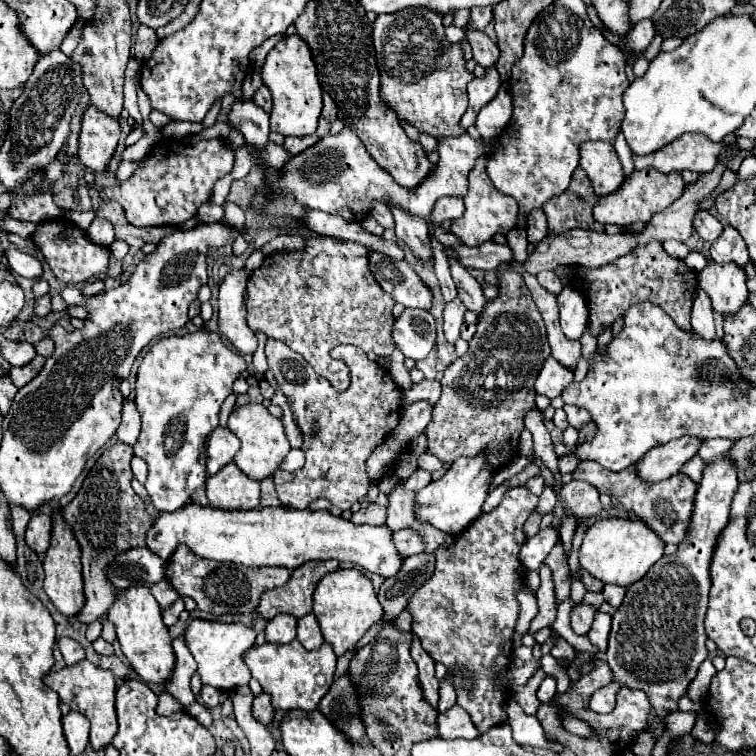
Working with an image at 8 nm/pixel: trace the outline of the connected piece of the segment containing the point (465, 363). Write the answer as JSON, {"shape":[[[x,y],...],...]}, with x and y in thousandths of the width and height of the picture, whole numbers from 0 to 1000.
{"shape":[[[675,348],[656,353],[661,388],[646,398],[632,417],[630,440],[619,464],[598,478],[585,499],[585,525],[571,541],[571,557],[563,565],[566,597],[587,612],[606,604],[643,602],[651,620],[661,623],[685,604],[685,581],[693,567],[693,552],[709,541],[706,501],[717,480],[728,472],[722,433],[704,398],[688,361]]]}

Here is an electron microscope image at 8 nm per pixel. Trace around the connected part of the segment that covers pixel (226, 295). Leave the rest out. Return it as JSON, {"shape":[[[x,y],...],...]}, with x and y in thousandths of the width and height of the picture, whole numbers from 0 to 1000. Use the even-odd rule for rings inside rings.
{"shape":[[[307,356],[291,374],[288,393],[288,419],[291,419],[291,440],[302,446],[302,451],[320,467],[333,470],[341,459],[339,443],[325,433],[325,356]]]}

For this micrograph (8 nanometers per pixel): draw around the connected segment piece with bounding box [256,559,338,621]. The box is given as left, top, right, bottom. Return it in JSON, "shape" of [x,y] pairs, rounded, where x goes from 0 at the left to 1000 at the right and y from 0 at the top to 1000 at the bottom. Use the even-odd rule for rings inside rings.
{"shape":[[[407,742],[386,755],[381,771],[373,776],[349,782],[339,811],[349,819],[360,819],[370,811],[381,811],[389,816],[399,816],[413,808],[413,784],[421,769],[447,753],[447,742]]]}

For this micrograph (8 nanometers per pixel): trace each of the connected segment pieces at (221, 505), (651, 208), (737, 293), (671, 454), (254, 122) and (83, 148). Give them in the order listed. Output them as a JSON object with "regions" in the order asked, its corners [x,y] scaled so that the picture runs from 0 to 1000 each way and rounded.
{"regions":[[[[302,612],[272,634],[272,655],[286,673],[339,673],[344,668],[344,639]]],[[[865,221],[849,224],[849,226],[836,226],[825,242],[817,247],[817,253],[794,261],[794,266],[786,274],[786,290],[796,298],[836,298],[844,292],[857,295],[862,284],[870,279],[878,279],[892,263],[897,263],[907,250],[907,242],[899,229],[873,229]]],[[[937,348],[926,358],[926,382],[937,388],[942,398],[942,409],[955,419],[976,414],[976,409],[989,396],[987,380],[987,361],[968,348],[950,351]]],[[[902,578],[902,581],[886,583],[876,591],[865,591],[852,604],[844,607],[839,623],[854,639],[884,634],[884,631],[894,628],[899,623],[899,618],[923,599],[926,589],[929,589],[926,581]]],[[[312,134],[302,149],[304,171],[312,171],[323,179],[325,192],[336,197],[336,202],[347,202],[354,189],[354,149],[347,147],[333,134]]],[[[116,139],[108,152],[108,171],[103,181],[103,210],[122,226],[140,224],[159,184],[159,165],[151,155]]]]}

